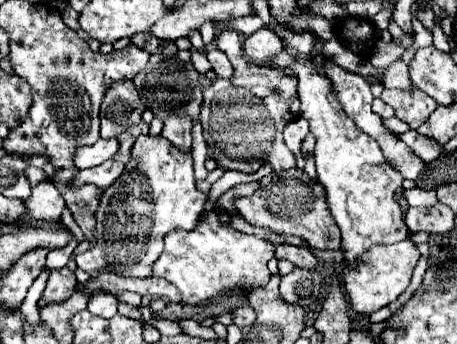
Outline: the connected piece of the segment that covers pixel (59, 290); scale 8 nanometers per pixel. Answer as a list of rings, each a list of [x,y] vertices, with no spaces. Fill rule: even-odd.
[[[62,268],[62,270],[54,270],[48,278],[48,284],[42,292],[42,298],[40,298],[40,306],[46,306],[50,302],[62,302],[66,300],[72,290],[76,286],[76,276],[74,272],[70,272],[68,268]]]

